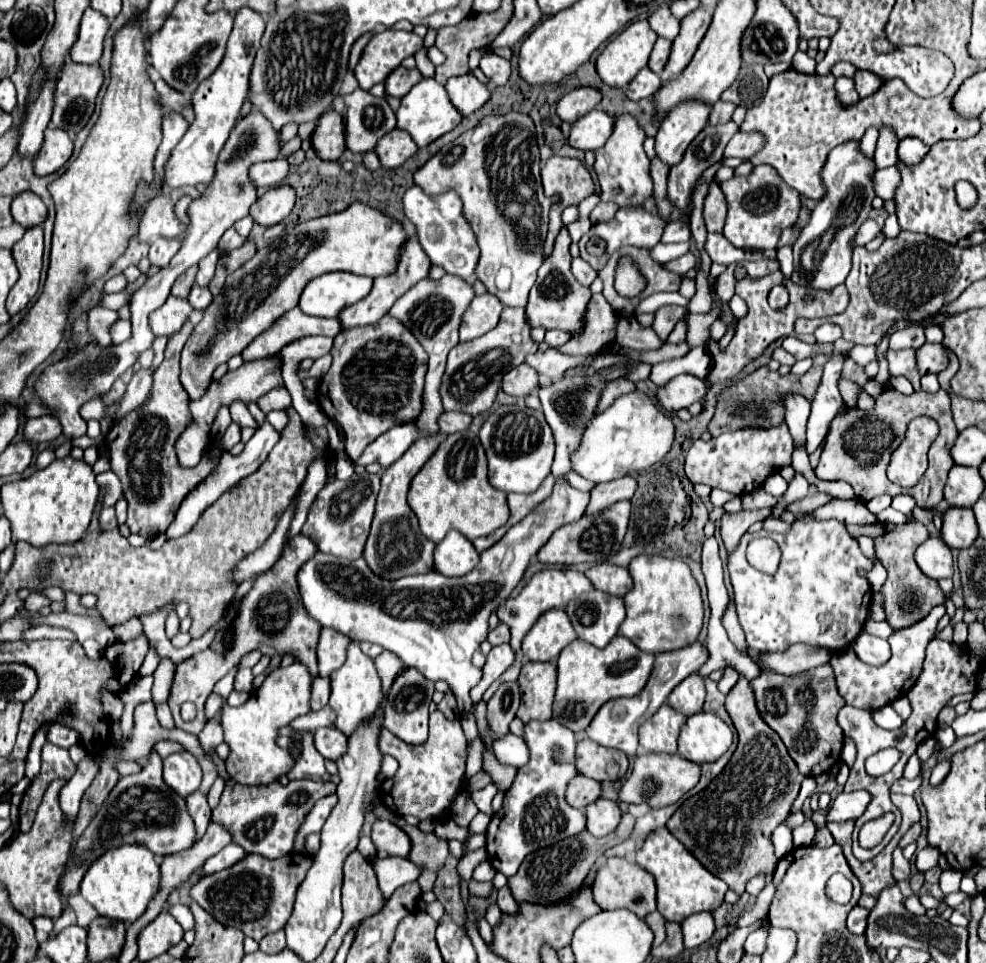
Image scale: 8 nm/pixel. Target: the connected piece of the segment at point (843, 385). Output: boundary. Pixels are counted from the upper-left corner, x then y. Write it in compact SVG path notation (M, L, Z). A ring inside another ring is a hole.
M840 378L838 381L838 389L845 405L853 408L857 406L858 392L860 387L852 381Z

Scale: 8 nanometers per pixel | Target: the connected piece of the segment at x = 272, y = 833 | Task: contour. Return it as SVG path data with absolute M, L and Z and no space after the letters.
M233 779L225 781L225 789L221 795L219 805L213 809L211 821L221 825L233 837L233 843L241 845L247 853L261 853L265 857L283 857L293 851L295 833L305 819L305 813L315 805L317 799L333 795L335 783L331 781L311 781L299 779L281 785L273 781L269 785L241 785Z

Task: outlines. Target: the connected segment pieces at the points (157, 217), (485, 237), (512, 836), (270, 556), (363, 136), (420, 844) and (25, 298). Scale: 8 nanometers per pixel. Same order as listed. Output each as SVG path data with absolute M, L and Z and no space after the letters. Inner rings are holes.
M167 193L167 195L157 195L143 211L141 225L137 239L141 243L149 243L157 237L167 237L167 239L177 239L181 233L185 233L185 225L175 217L173 207L175 203L187 193Z
M511 111L507 115L489 115L481 119L481 123L465 131L461 137L457 137L457 155L455 155L455 143L447 143L441 151L437 151L421 169L415 173L415 183L429 195L441 195L447 191L455 191L463 201L463 215L467 223L471 225L477 245L481 249L481 257L475 269L477 279L481 279L489 293L497 295L503 305L509 307L525 307L529 289L535 283L537 269L543 263L543 247L537 245L535 253L529 253L529 249L521 247L523 235L513 227L511 221L503 219L501 209L497 207L495 193L491 189L491 175L489 157L505 155L509 149L511 155L521 155L521 159L527 159L527 169L537 171L535 179L539 177L539 149L537 149L537 137L535 137L535 123L527 113Z
M557 719L531 721L525 725L525 743L529 745L531 759L525 767L519 769L515 783L505 793L505 817L493 817L487 829L489 863L505 877L517 873L525 855L545 845L553 845L559 839L573 837L585 831L585 813L565 801L567 783L577 775L577 735L569 727L561 725Z
M295 501L289 505L287 513L279 519L277 529L275 529L273 537L269 537L265 549L257 549L257 553L249 555L245 561L241 561L237 565L237 571L235 571L235 581L237 583L243 583L251 575L265 573L277 561L277 557L281 555L281 545L283 545L283 541L287 537L287 531L289 531L289 523L291 523L291 517L293 517L293 507L295 507Z
M355 89L343 95L345 101L345 141L353 153L375 149L377 141L395 127L395 113L383 97L373 97L369 91Z
M395 817L395 823L405 829L405 833L411 837L413 841L413 849L409 859L421 869L421 875L417 879L417 883L421 885L421 891L427 893L431 891L437 873L443 869L445 859L447 859L447 839L441 839L435 835L435 831L431 833L423 833L419 827L407 825L401 817Z
M31 227L13 245L13 259L19 269L19 281L13 285L7 297L9 315L23 311L27 303L35 297L39 289L41 257L43 257L43 229Z

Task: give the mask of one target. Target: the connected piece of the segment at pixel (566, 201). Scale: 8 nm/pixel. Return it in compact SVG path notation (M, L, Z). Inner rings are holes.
M551 157L543 169L543 187L545 195L551 199L551 211L549 211L549 233L545 241L545 257L551 253L551 245L555 241L555 235L561 229L561 211L573 203L581 203L585 197L593 195L595 185L585 169L585 165L577 159L567 157Z

